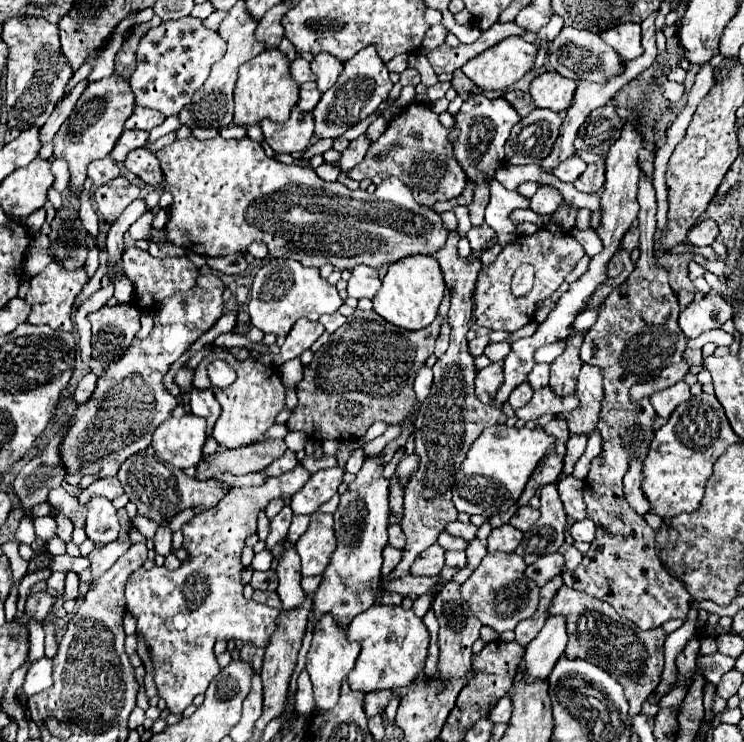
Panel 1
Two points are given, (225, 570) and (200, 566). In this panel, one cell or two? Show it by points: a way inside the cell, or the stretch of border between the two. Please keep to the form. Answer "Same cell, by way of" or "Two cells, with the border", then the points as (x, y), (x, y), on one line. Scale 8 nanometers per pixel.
Same cell, by way of (213, 569)

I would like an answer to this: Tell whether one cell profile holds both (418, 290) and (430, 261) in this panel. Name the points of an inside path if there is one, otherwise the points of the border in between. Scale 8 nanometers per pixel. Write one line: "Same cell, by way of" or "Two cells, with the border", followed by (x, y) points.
Same cell, by way of (417, 274)

